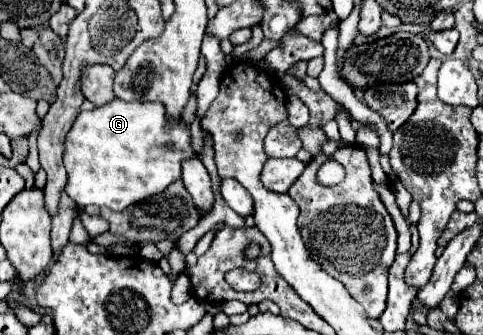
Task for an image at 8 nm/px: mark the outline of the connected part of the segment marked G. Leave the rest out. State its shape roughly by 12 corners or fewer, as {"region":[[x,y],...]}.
{"region":[[158,101],[82,111],[66,193],[124,211],[180,179],[190,125]]}

